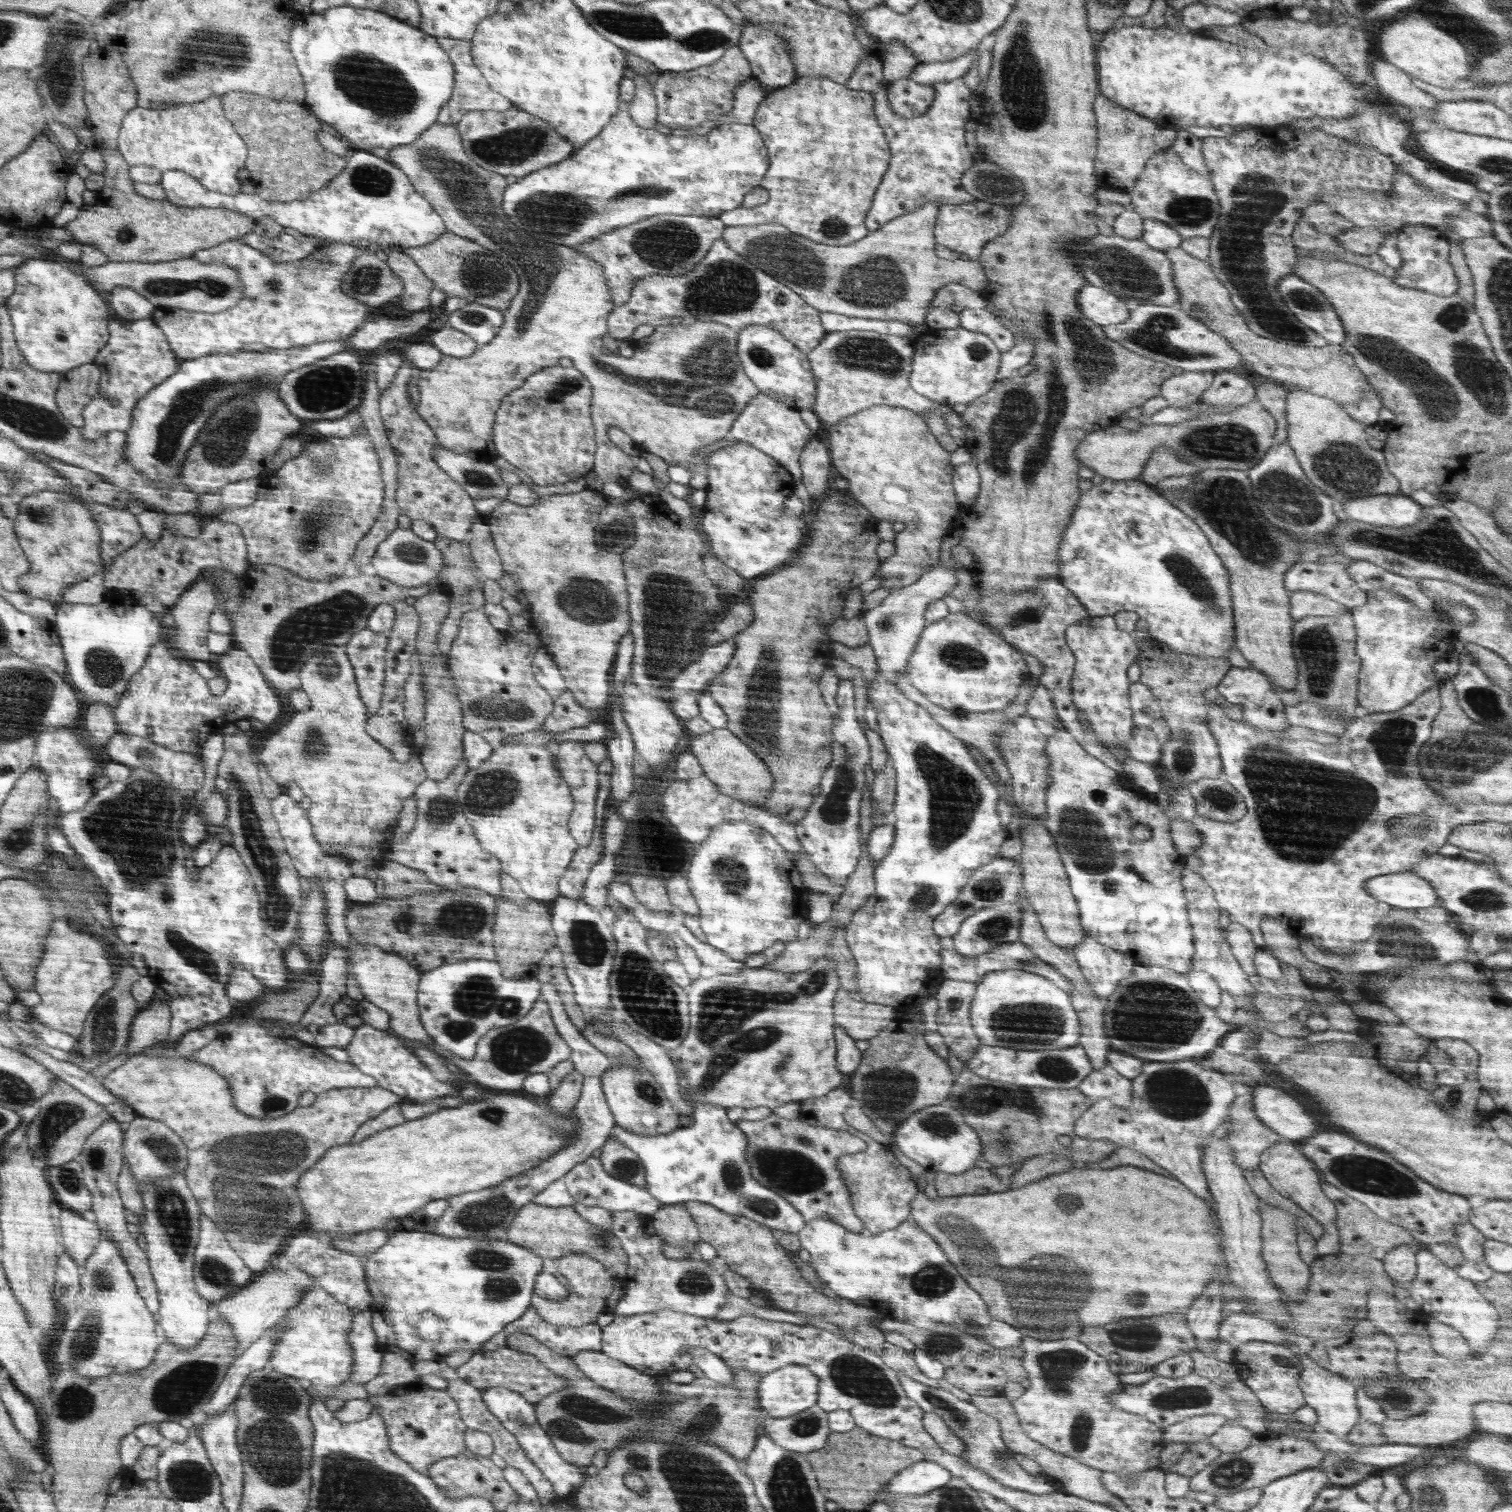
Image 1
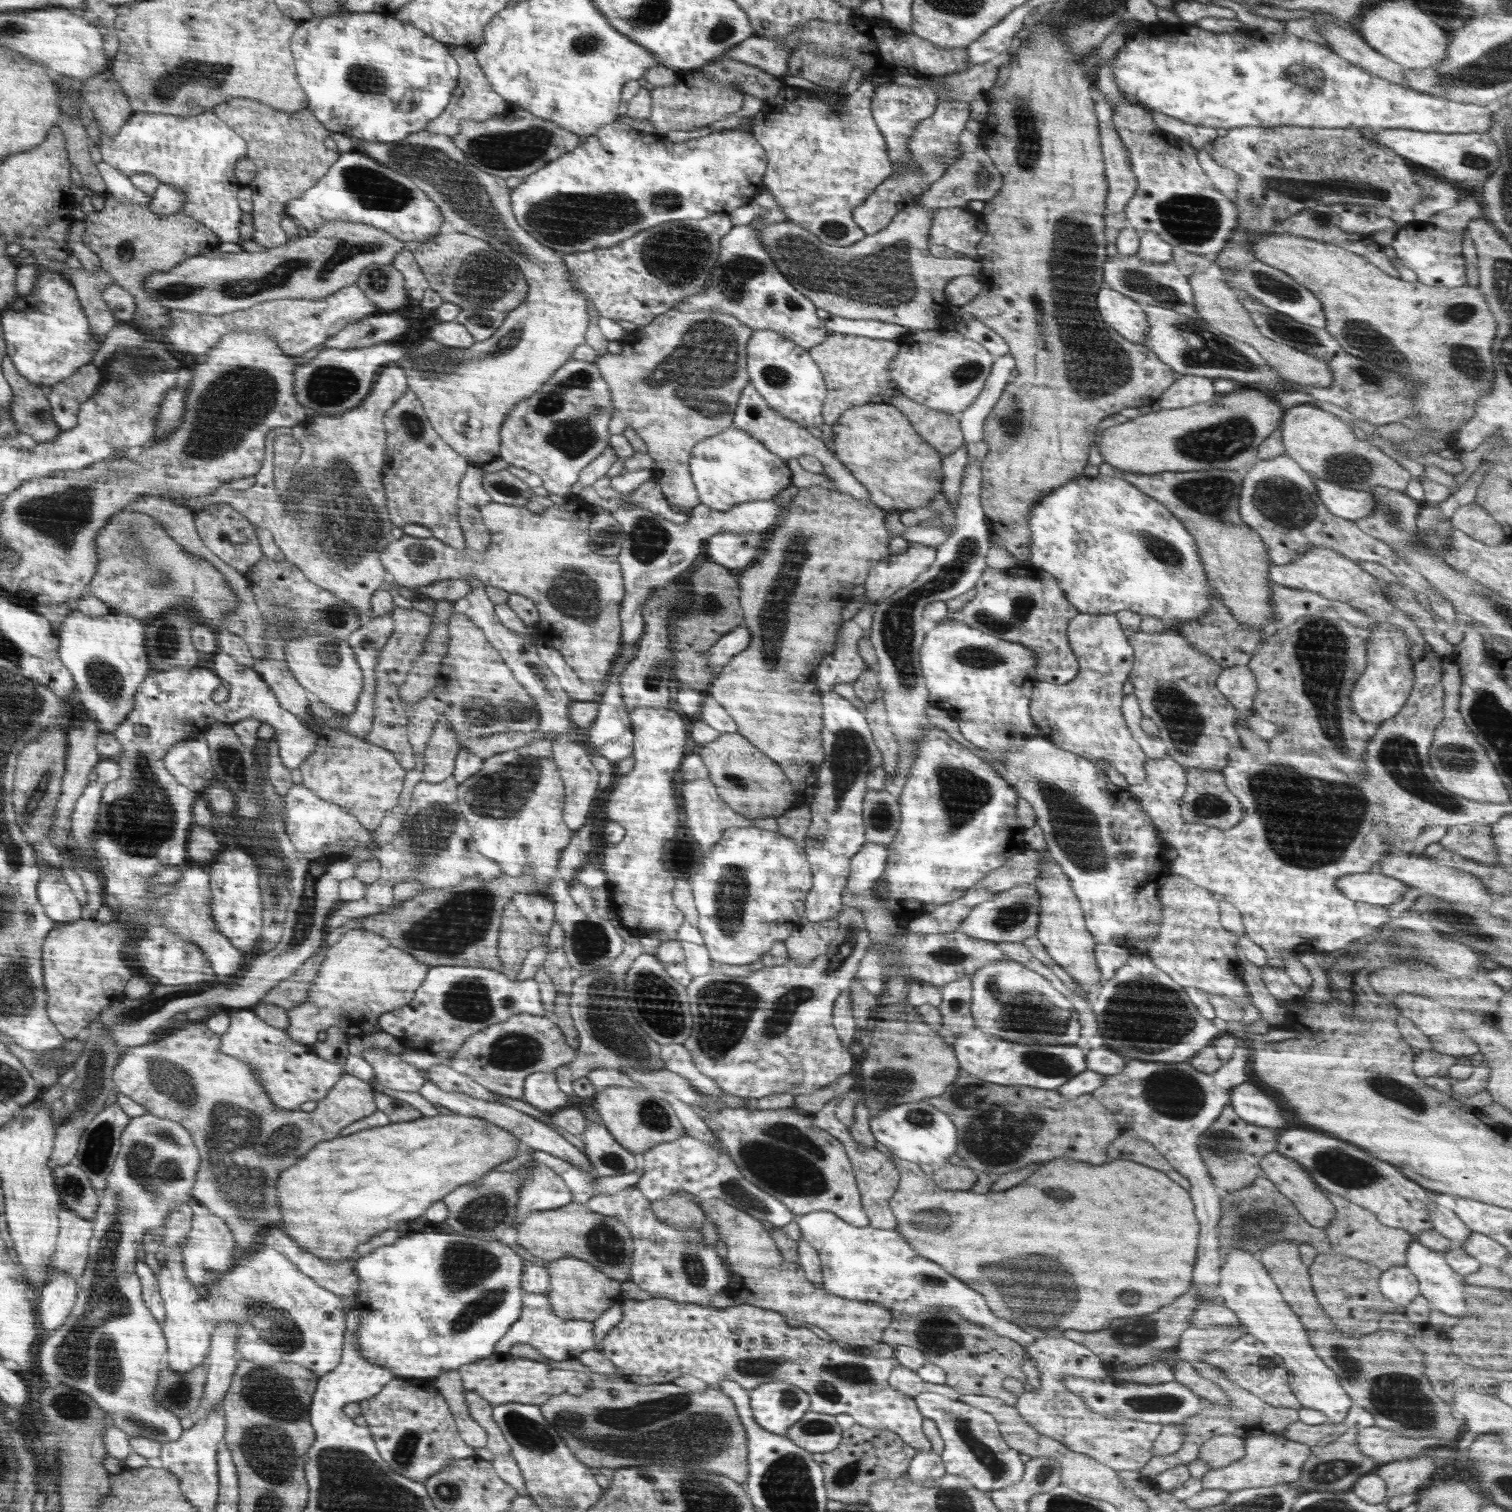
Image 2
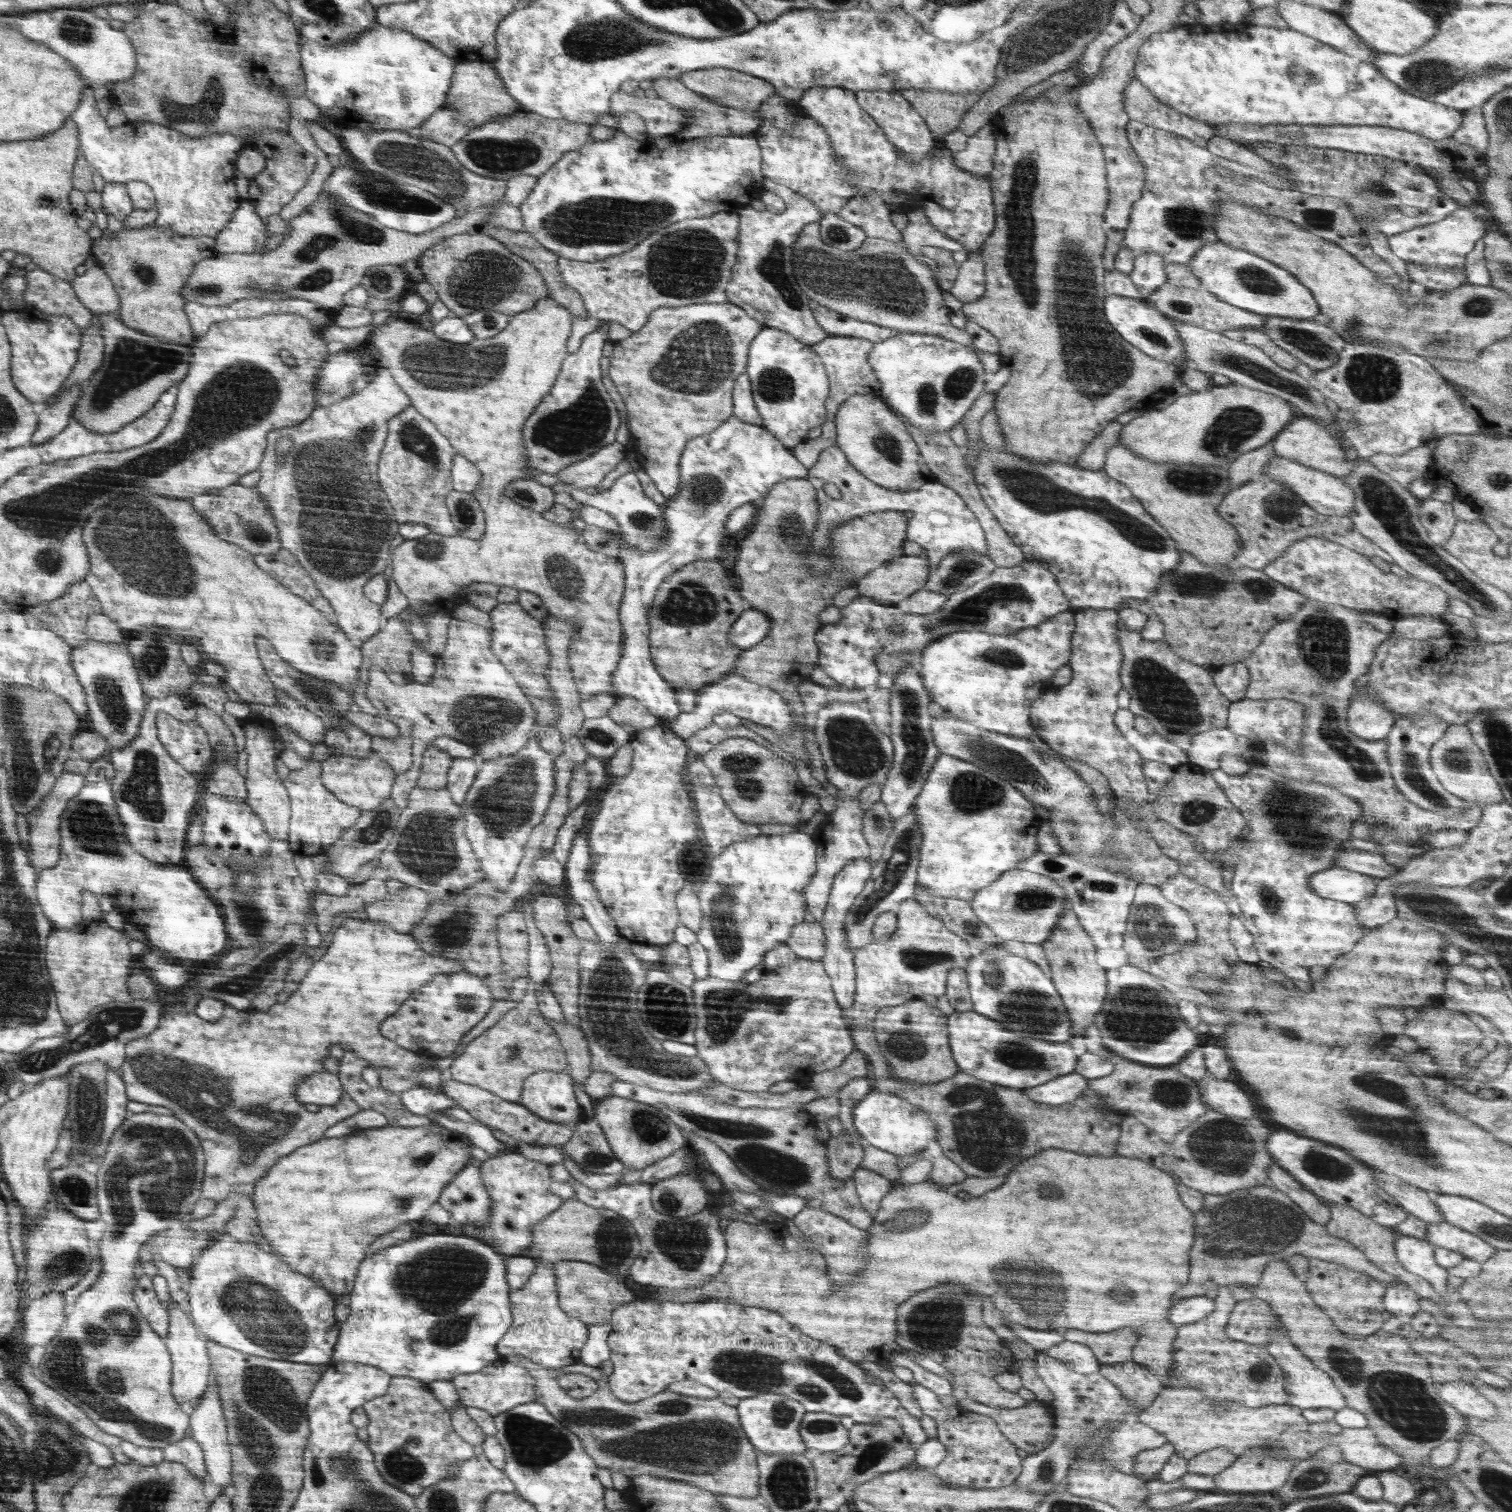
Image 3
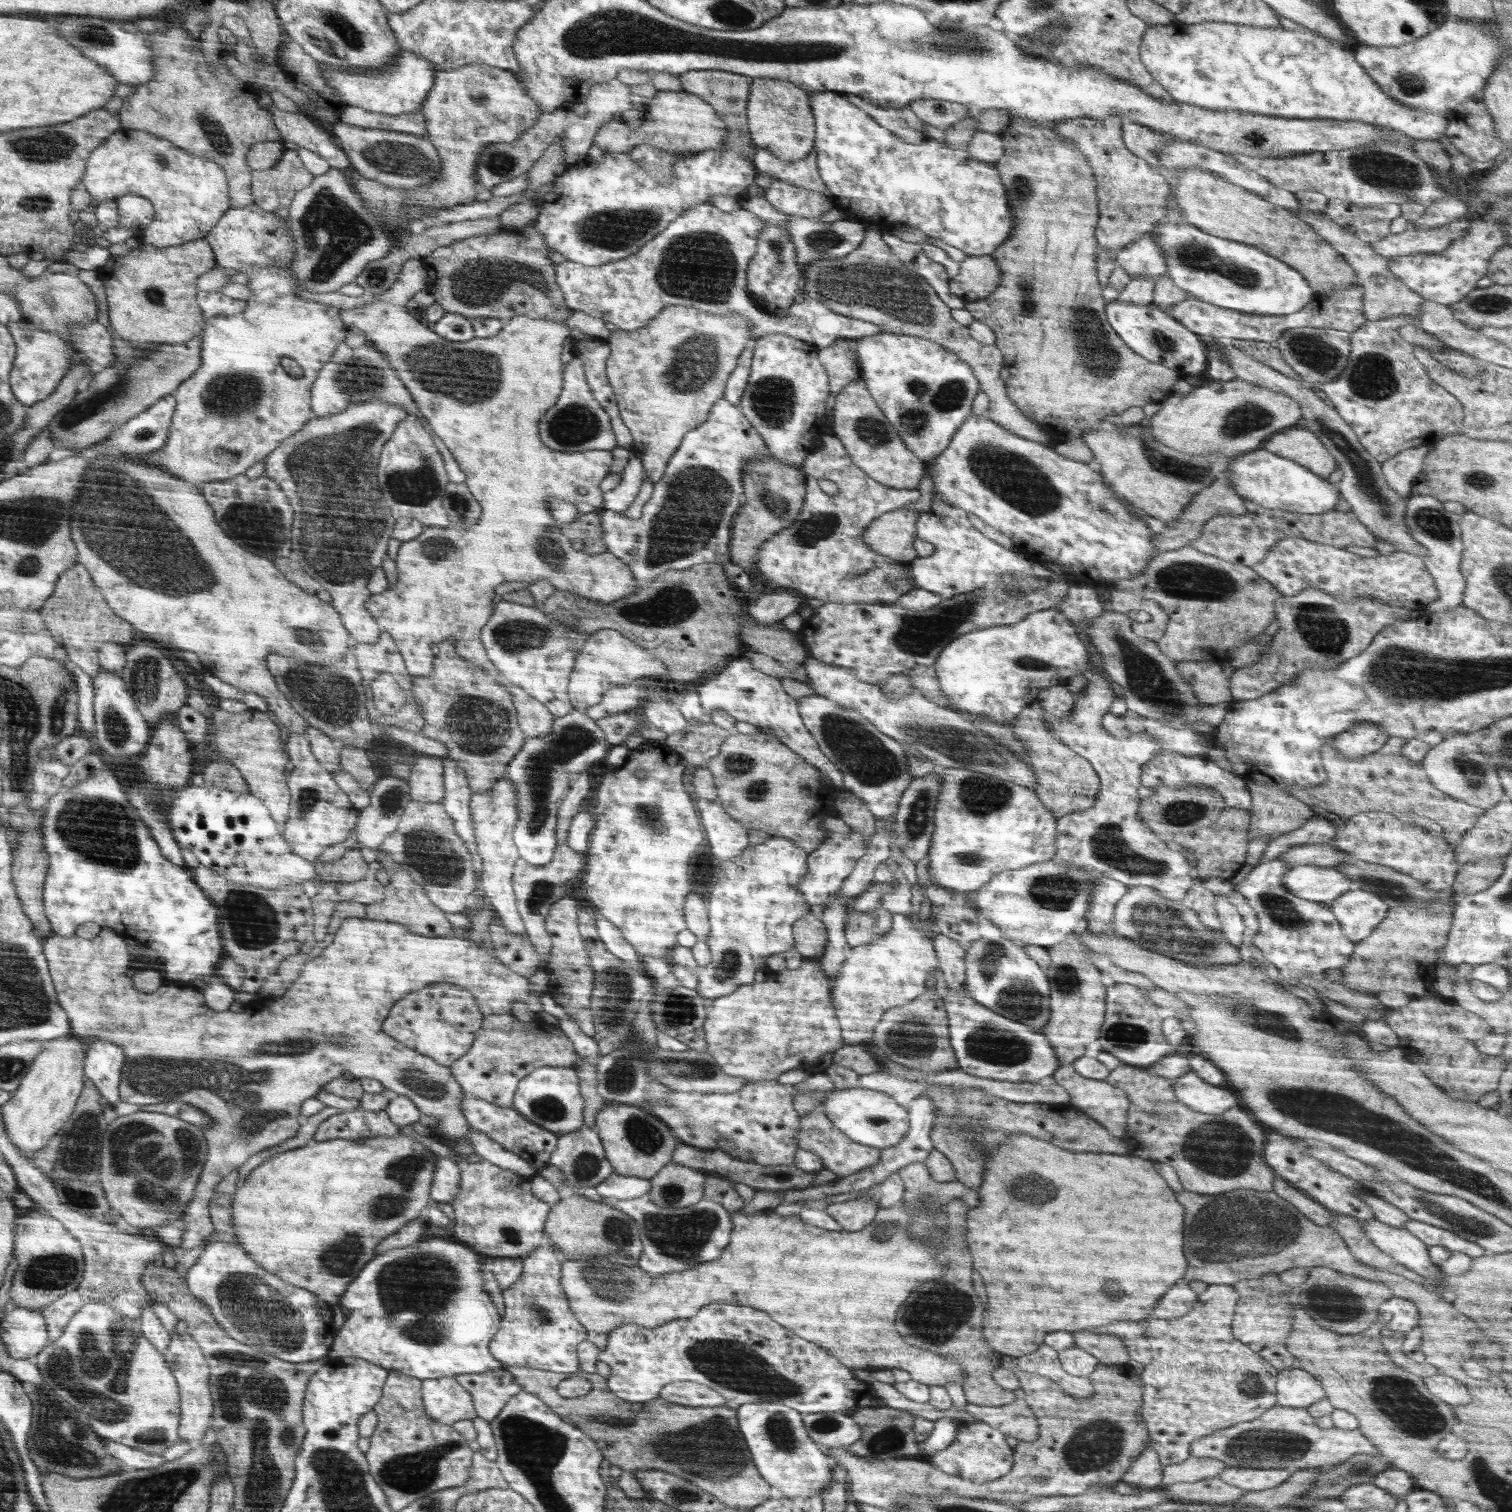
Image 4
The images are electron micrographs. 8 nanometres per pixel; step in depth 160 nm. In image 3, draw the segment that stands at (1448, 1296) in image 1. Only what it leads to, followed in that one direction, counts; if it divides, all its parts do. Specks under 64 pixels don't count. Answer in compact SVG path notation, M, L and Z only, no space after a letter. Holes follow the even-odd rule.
M1399 1234L1394 1246L1397 1259L1406 1270L1427 1280L1440 1294L1447 1293L1449 1272L1436 1262L1436 1246L1426 1240Z

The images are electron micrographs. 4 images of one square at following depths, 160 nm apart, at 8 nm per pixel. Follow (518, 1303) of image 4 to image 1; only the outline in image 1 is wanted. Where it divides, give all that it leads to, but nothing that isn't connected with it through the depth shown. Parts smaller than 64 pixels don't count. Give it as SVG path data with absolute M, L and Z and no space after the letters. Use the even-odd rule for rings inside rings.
M530 1306L520 1319L511 1322L504 1328L504 1330L502 1330L502 1332L500 1332L500 1334L486 1342L481 1350L495 1351L499 1348L506 1347L508 1346L507 1340L510 1335L514 1333L524 1333L541 1341L542 1344L553 1349L554 1352L572 1358L574 1355L580 1354L581 1351L600 1351L602 1348L601 1339L604 1335L601 1330L602 1327L600 1327L598 1323L587 1324L586 1326L580 1326L577 1329L572 1326L562 1326L554 1323L550 1324L546 1317L537 1312L536 1308Z

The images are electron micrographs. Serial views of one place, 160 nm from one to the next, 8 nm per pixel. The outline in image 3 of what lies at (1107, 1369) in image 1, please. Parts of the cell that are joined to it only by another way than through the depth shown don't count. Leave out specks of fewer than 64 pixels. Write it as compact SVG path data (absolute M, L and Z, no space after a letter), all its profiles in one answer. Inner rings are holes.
M1064 1339L1062 1342L1045 1350L1045 1354L1062 1362L1074 1373L1093 1374L1099 1370L1095 1354L1088 1346ZM1126 1420L1118 1426L1116 1430L1112 1431L1112 1434L1108 1436L1108 1442L1104 1446L1099 1448L1101 1456L1105 1462L1109 1462L1113 1466L1116 1466L1116 1470L1123 1472L1124 1474L1132 1475L1134 1472L1135 1456L1142 1451L1153 1449L1156 1447L1164 1446L1168 1440L1160 1432L1154 1431L1150 1426L1146 1426L1139 1420Z

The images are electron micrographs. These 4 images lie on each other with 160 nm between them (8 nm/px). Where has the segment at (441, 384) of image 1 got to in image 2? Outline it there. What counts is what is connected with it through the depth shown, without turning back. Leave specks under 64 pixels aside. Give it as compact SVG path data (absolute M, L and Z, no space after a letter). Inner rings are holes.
M424 130L408 135L397 143L360 141L362 145L360 148L357 146L356 150L411 178L412 182L433 200L440 209L441 216L452 223L454 230L485 240L516 263L528 280L529 294L525 302L506 313L504 322L490 338L477 341L470 348L450 347L436 340L424 340L412 350L407 350L408 356L395 363L400 369L404 369L409 390L417 393L430 425L454 450L470 464L482 465L498 460L501 455L501 428L510 412L521 400L530 398L534 392L540 390L562 364L570 360L576 346L584 344L584 336L588 330L586 295L570 285L573 274L562 257L530 236L530 233L518 224L510 203L511 189L507 185L508 182L468 164L464 153L454 144L453 137ZM672 308L658 315L644 329L633 335L625 335L620 340L621 351L605 353L594 361L612 389L615 415L609 430L614 435L623 434L626 428L636 431L648 447L647 455L656 460L655 468L652 469L653 479L660 486L665 499L681 510L690 512L701 502L689 472L689 459L693 449L710 436L726 431L733 424L741 392L749 383L746 345L753 332L753 329L733 316L717 309L688 313Z

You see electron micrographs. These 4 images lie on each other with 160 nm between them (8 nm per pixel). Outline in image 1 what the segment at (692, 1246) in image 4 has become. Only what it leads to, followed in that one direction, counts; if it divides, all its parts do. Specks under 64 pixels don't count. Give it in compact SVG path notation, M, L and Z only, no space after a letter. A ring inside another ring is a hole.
M610 1211L610 1230L622 1240L628 1253L628 1272L622 1278L624 1296L616 1304L615 1316L630 1316L670 1308L694 1316L716 1316L729 1292L724 1277L697 1257L670 1259L661 1253L666 1241L657 1235L651 1217L632 1211Z

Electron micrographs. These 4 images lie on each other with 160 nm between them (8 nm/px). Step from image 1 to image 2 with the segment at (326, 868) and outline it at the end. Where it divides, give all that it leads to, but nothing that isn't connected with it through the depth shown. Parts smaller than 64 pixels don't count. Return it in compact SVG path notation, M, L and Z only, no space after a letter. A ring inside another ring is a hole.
M294 784L286 795L286 816L284 817L285 834L289 837L292 846L302 852L312 852L329 846L338 840L360 840L366 843L369 840L367 829L364 830L359 820L341 805L322 800L316 792L305 785Z

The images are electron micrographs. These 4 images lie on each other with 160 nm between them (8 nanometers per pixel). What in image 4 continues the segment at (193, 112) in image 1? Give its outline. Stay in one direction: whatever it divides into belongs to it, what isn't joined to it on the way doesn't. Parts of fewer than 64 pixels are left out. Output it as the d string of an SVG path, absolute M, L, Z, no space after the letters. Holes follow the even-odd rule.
M120 128L110 135L92 152L81 182L85 184L91 198L94 198L98 204L104 204L105 200L120 199L121 196L130 193L138 193L150 200L155 210L155 217L143 230L141 241L156 248L180 247L181 244L204 239L217 226L222 216L232 209L229 179L222 165L209 161L206 157L186 152L169 140L143 130Z

